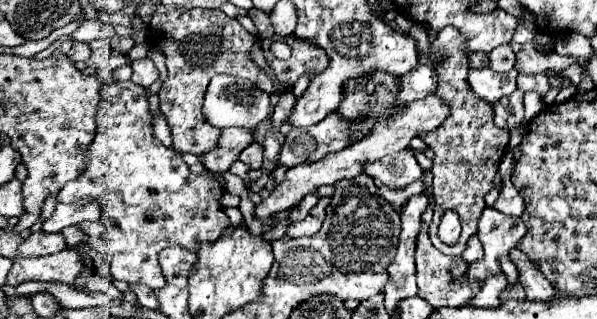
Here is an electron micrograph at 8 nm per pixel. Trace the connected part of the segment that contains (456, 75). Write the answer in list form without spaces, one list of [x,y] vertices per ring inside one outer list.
[[[443,28],[435,38],[435,42],[431,44],[433,58],[437,60],[437,74],[439,74],[439,84],[435,94],[439,94],[451,106],[451,114],[447,116],[443,126],[419,136],[435,152],[433,170],[431,170],[435,212],[433,212],[433,222],[429,226],[429,236],[433,246],[435,246],[437,226],[445,210],[455,210],[463,226],[461,238],[455,246],[435,246],[449,256],[461,256],[469,236],[477,232],[478,220],[485,208],[485,196],[493,188],[497,164],[501,162],[509,142],[509,132],[497,128],[493,122],[493,106],[485,100],[477,100],[477,96],[469,92],[469,82],[465,80],[465,76],[469,74],[469,52],[465,52],[463,44],[465,44],[465,36],[461,36],[457,28]]]

